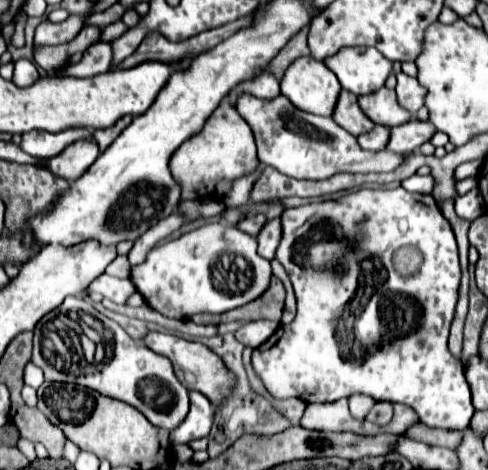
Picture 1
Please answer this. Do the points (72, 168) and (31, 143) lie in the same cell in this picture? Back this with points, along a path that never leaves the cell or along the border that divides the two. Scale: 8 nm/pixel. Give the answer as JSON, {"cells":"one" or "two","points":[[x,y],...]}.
{"cells":"two","points":[[43,160],[54,158],[57,154],[63,152],[67,146],[81,138],[91,139],[92,137]]}

